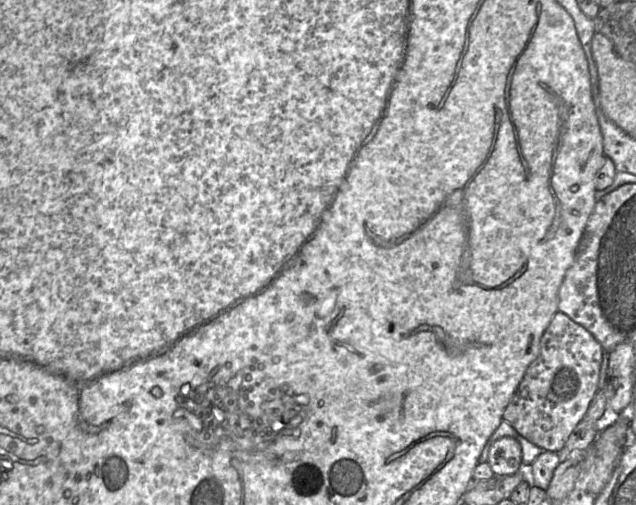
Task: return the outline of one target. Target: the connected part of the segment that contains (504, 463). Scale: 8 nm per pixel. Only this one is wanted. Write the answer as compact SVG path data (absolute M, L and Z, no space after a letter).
M508 436L494 442L489 451L488 463L496 476L508 476L526 470L520 443Z

